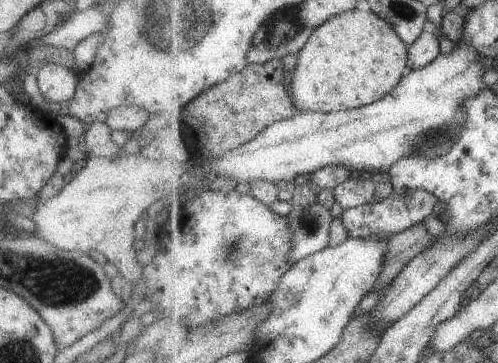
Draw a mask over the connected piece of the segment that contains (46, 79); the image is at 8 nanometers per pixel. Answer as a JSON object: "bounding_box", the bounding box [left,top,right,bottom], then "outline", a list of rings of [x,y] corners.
{"bounding_box":[35,62,77,104],"outline":[[[46,62],[37,67],[35,72],[36,84],[44,101],[58,104],[68,102],[74,96],[77,83],[74,69]]]}

